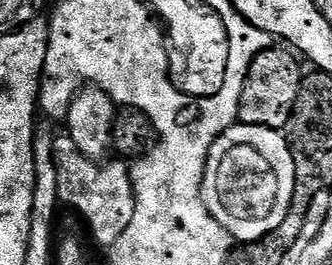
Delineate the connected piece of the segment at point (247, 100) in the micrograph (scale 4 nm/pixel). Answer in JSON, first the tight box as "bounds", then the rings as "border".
{"bounds":[238,47,304,131],"border":[[[271,47],[258,50],[248,67],[238,104],[238,121],[243,125],[282,131],[292,115],[293,105],[303,85],[304,69],[298,66],[299,58],[289,48],[278,48],[282,49]]]}

